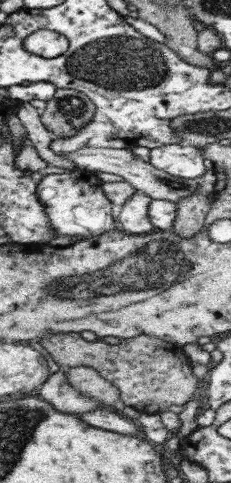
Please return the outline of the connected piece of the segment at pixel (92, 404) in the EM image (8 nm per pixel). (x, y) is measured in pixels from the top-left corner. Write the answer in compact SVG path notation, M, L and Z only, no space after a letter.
M58 368L56 372L50 374L46 381L42 382L35 395L42 401L48 401L56 411L62 413L79 414L103 409L98 401L82 397L76 388L68 384L66 368Z

